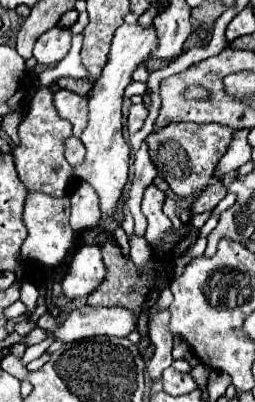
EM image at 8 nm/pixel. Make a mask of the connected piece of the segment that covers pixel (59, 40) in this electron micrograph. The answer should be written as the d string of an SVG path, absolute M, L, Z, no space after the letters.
M55 26L51 30L47 30L35 44L33 48L33 56L37 58L39 64L57 64L59 60L65 58L65 54L71 48L71 38L73 32L71 28L61 28Z

